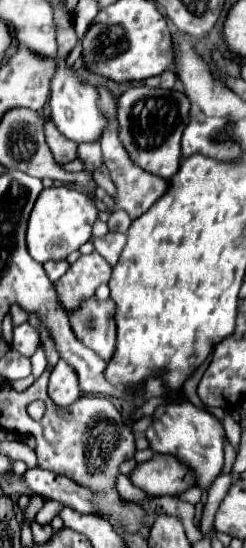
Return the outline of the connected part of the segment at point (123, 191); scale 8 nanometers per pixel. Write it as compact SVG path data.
M103 86L99 88L99 106L103 108L103 112L107 112L107 118L111 120L111 128L107 128L107 132L101 136L101 148L103 148L103 164L107 166L111 180L117 188L115 206L125 210L129 214L129 218L135 220L161 198L161 194L167 190L167 180L163 180L159 176L151 176L149 172L139 172L139 168L135 168L135 164L131 164L131 160L127 160L127 152L123 152L123 144L119 144L119 134L115 128L115 98Z

